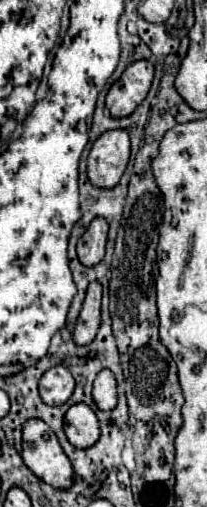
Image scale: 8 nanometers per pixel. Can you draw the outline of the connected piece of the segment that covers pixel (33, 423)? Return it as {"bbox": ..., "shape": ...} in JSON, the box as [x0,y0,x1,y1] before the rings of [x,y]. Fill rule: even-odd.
{"bbox":[22,420,74,490],"shape":[[[28,420],[22,430],[24,464],[46,484],[66,490],[74,484],[74,468],[56,434],[42,420]]]}

